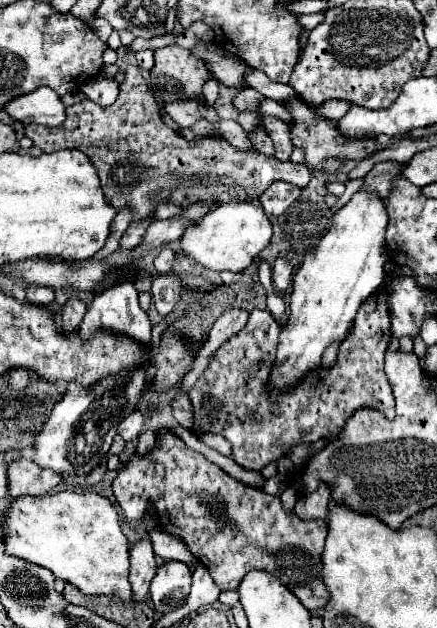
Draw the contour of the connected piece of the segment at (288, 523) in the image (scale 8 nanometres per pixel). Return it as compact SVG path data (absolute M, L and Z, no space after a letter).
M163 431L163 441L159 441L159 447L155 447L147 457L131 457L125 469L121 469L115 477L113 493L131 527L141 523L145 511L153 511L161 531L167 531L171 535L177 533L181 541L189 547L189 551L209 569L213 581L219 585L221 591L237 589L247 569L263 569L279 577L309 611L323 609L327 605L331 595L323 583L321 557L329 527L327 519L301 521L297 515L287 515L281 507L279 497L269 495L263 489L255 489L235 481L215 463L207 461L203 455L189 451L183 445L183 441L175 437L171 431Z

